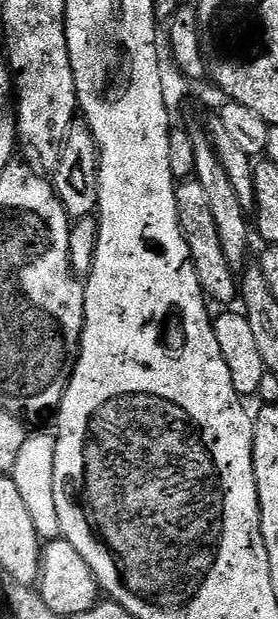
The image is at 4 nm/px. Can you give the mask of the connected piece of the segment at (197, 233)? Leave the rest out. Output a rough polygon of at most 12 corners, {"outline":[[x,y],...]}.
{"outline":[[194,177],[176,186],[179,228],[212,304],[234,304],[241,283]]}

